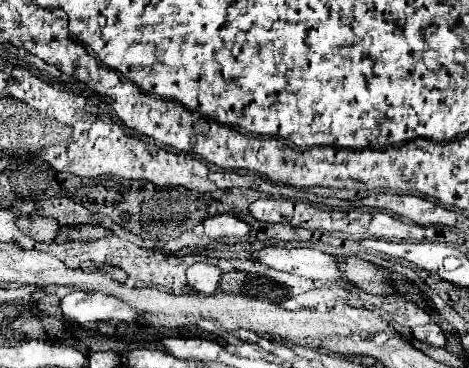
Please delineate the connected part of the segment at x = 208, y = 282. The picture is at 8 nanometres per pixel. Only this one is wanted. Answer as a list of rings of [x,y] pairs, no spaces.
[[[199,262],[199,264],[193,264],[193,266],[187,270],[187,282],[189,282],[189,286],[195,288],[197,292],[209,296],[209,294],[217,292],[221,274],[223,274],[221,268],[213,266],[213,264]]]

